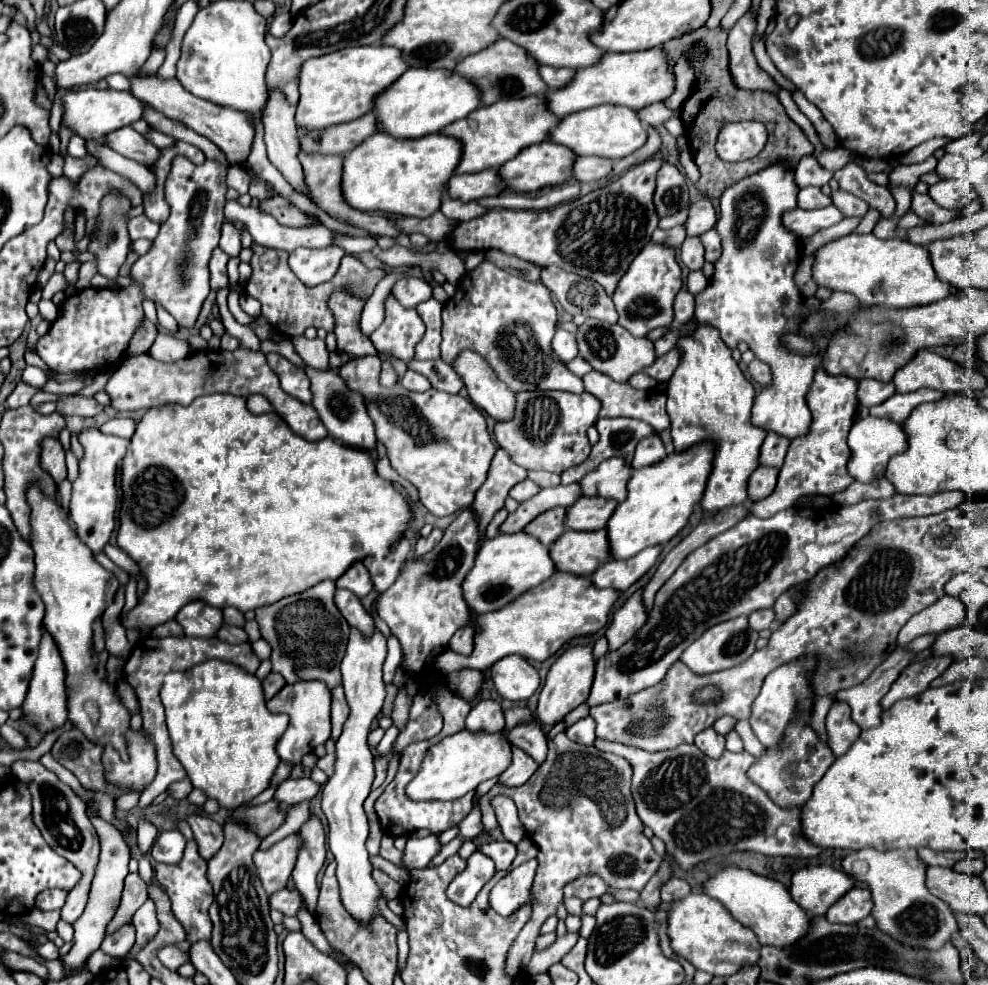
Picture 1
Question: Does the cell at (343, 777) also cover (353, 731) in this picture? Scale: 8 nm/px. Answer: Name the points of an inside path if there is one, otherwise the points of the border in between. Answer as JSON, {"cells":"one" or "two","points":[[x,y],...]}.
{"cells":"one","points":[[350,754]]}

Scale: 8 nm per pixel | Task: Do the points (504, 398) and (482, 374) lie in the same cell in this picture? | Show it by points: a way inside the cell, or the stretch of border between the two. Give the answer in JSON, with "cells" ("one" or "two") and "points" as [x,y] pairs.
{"cells":"one","points":[[491,388]]}

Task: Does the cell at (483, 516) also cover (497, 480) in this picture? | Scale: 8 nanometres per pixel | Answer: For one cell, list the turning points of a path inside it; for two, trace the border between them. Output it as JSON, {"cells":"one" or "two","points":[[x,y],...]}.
{"cells":"one","points":[[497,498]]}

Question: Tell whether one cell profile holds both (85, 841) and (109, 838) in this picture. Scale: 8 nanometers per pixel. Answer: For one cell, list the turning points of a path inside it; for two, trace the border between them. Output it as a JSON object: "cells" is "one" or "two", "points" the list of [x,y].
{"cells":"two","points":[[89,896],[101,852],[99,834],[96,832],[96,827],[92,824],[91,818],[87,813],[89,808]]}

